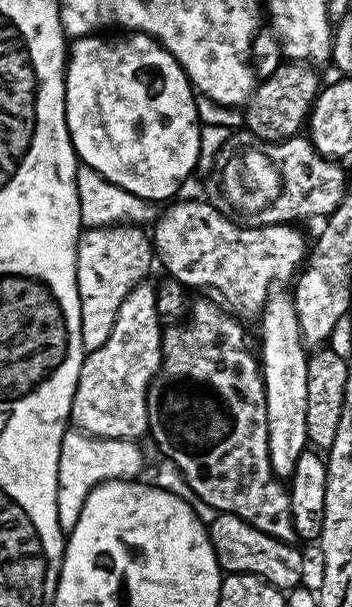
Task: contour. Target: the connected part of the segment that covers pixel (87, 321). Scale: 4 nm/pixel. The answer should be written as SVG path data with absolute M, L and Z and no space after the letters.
M116 224L108 227L94 227L83 230L79 245L76 248L76 282L80 310L82 311L82 343L85 352L97 350L109 338L110 331L117 319L118 308L123 299L136 285L141 284L154 265L155 252L149 234L141 226L135 224Z

